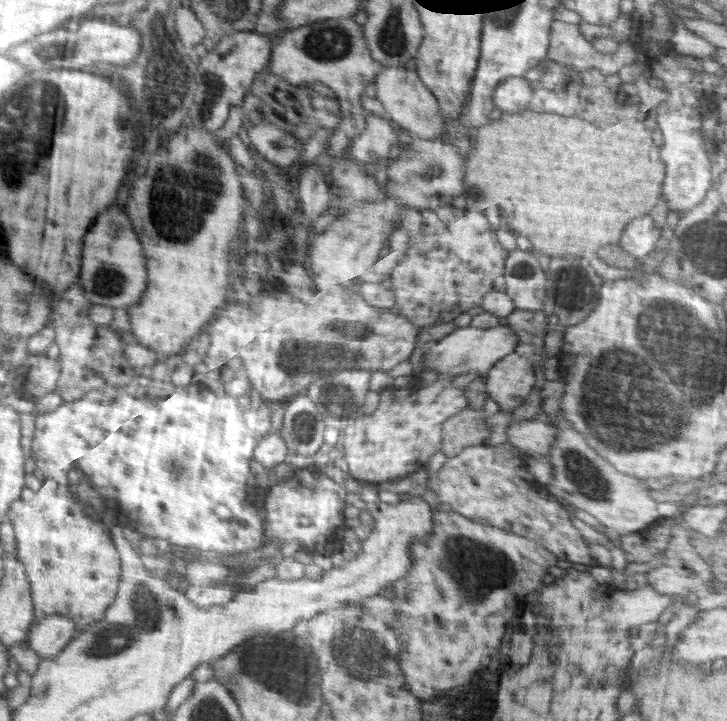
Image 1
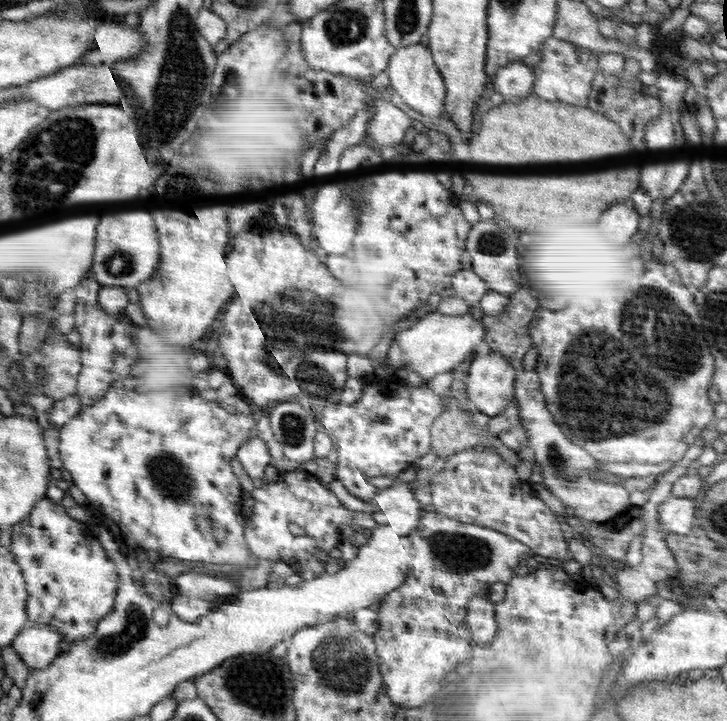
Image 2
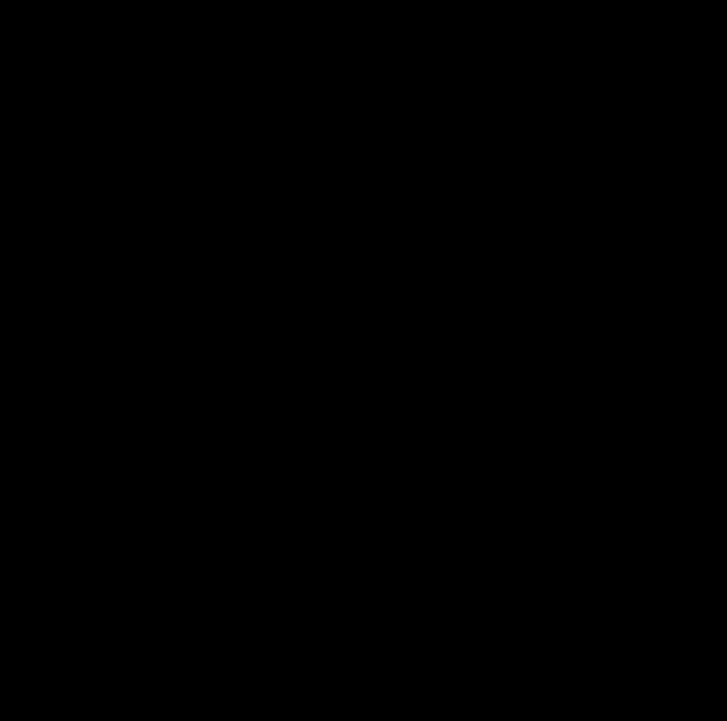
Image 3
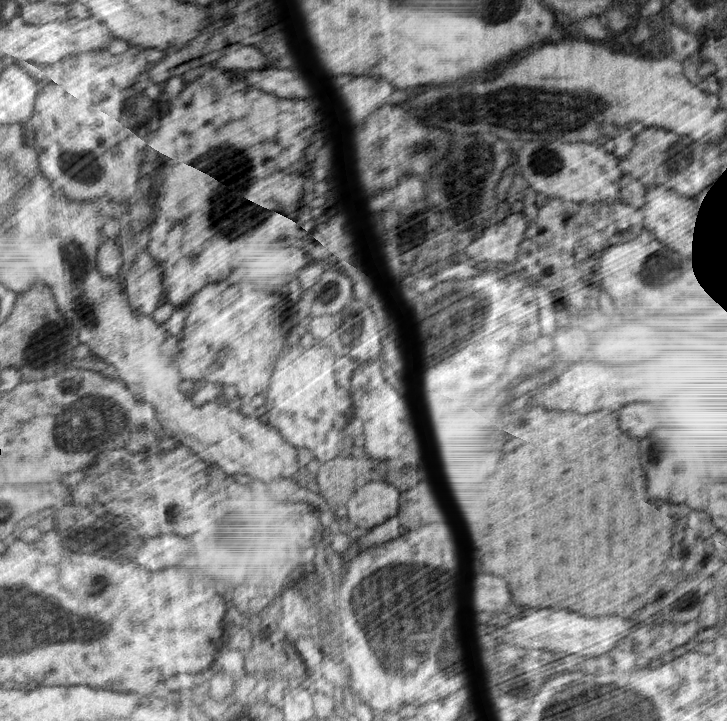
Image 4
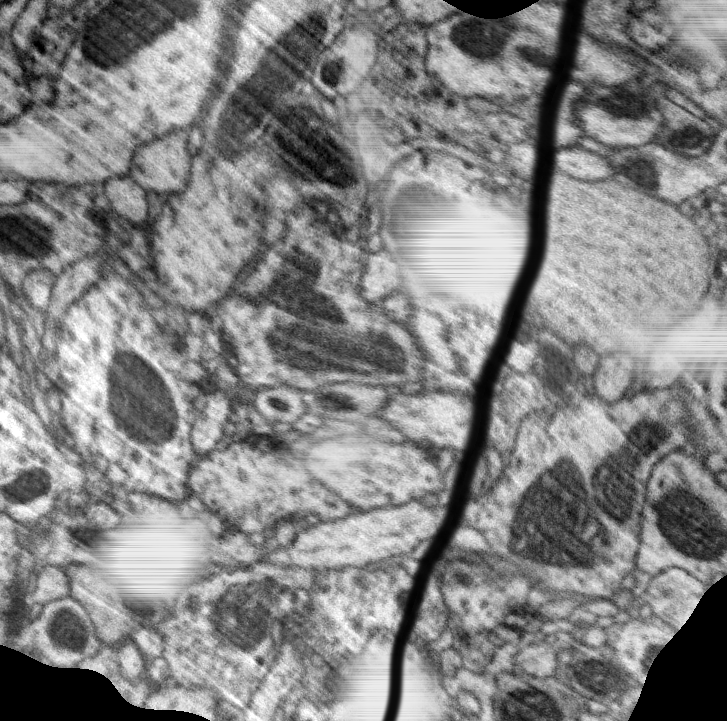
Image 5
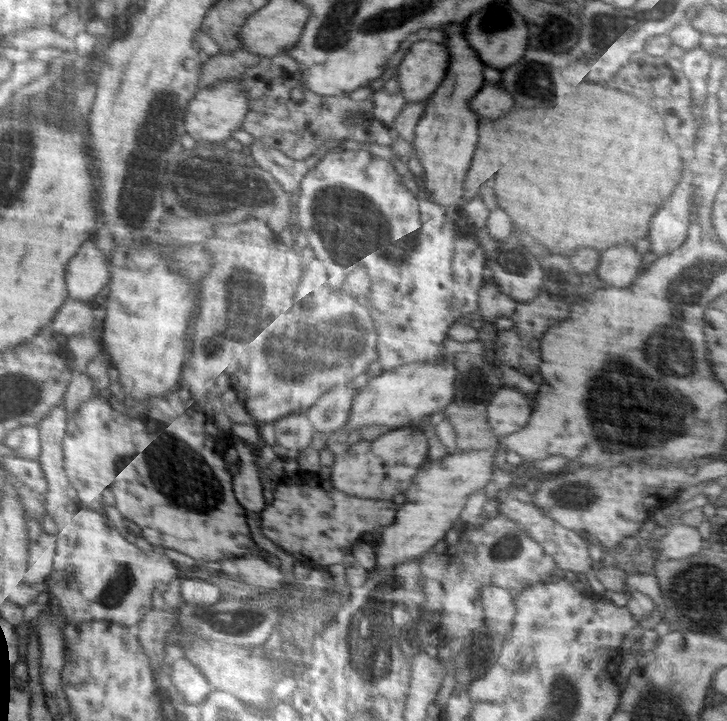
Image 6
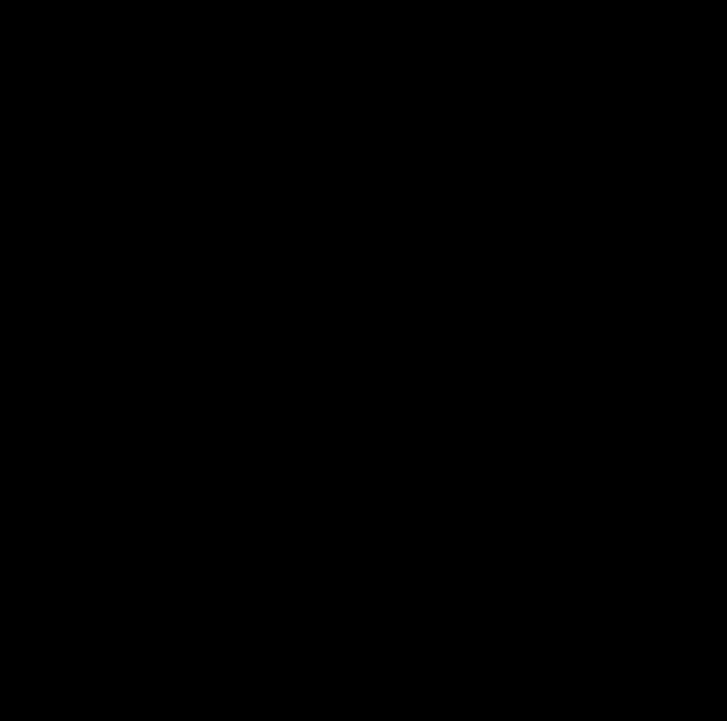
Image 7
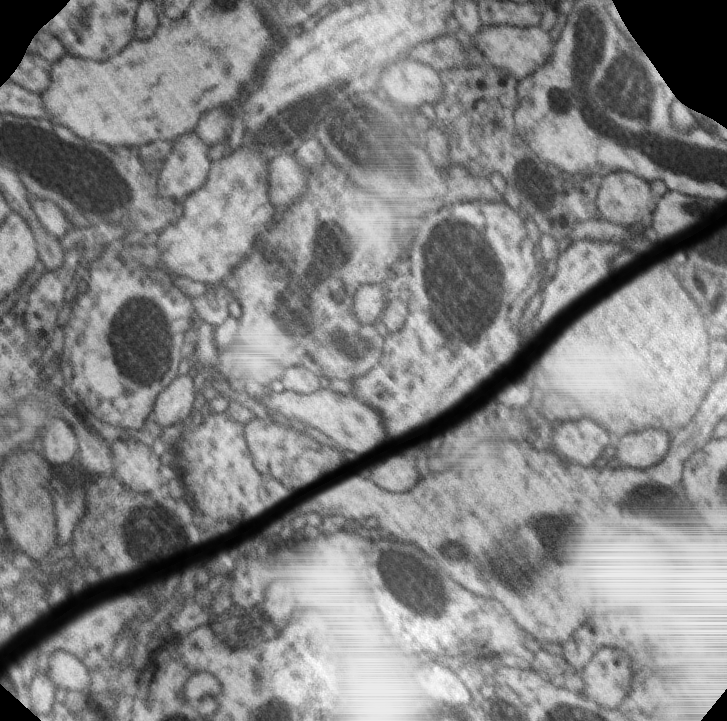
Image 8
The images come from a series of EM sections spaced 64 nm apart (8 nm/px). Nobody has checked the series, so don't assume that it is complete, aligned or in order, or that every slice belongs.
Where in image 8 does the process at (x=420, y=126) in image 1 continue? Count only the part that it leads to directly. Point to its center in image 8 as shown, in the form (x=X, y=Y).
(x=624, y=199)

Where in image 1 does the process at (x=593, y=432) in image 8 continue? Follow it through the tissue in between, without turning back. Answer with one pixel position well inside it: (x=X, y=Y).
(x=639, y=238)

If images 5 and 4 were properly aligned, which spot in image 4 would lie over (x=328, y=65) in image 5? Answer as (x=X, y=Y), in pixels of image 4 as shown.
(x=545, y=151)

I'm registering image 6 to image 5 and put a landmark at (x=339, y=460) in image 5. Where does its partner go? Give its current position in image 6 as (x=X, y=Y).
(x=357, y=468)

